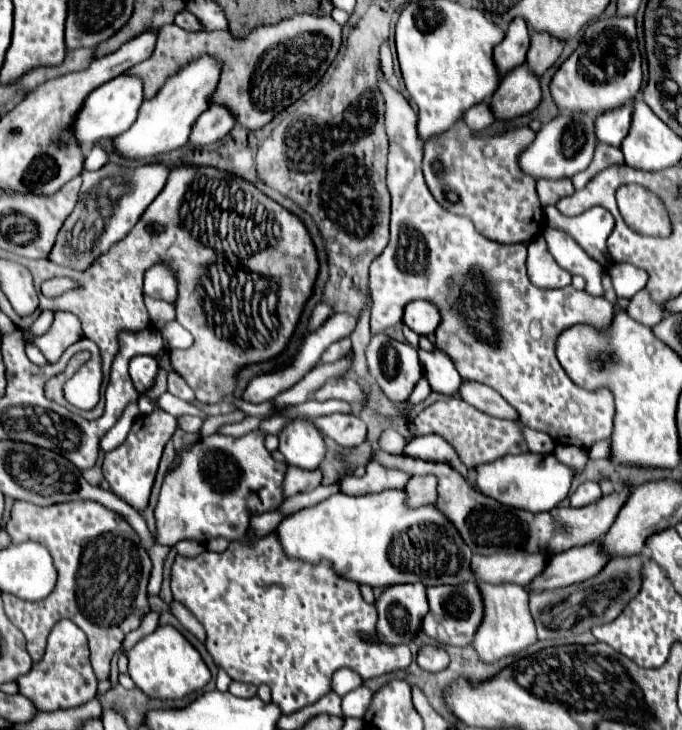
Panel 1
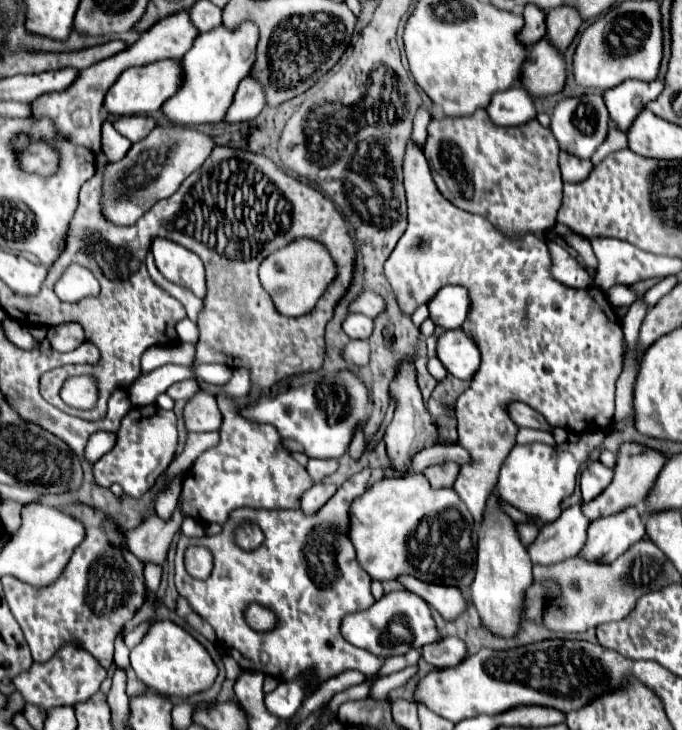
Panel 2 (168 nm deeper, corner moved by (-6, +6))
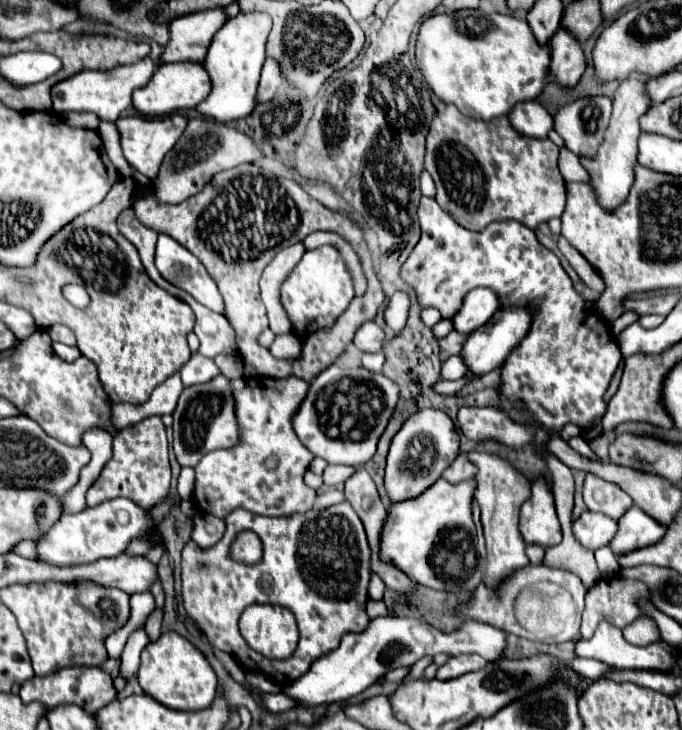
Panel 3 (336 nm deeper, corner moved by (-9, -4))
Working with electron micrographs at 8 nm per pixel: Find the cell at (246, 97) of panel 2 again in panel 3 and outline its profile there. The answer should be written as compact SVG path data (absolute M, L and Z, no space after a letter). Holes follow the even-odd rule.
M267 58L263 72L261 72L261 82L259 82L259 90L257 90L257 102L269 102L275 94L275 90L285 82L281 66L277 60Z

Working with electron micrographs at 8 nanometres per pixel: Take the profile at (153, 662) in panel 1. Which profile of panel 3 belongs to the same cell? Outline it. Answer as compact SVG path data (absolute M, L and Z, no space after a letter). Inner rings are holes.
M165 632L157 642L145 646L137 680L147 696L173 710L205 710L213 704L217 690L217 676L205 656L177 632Z

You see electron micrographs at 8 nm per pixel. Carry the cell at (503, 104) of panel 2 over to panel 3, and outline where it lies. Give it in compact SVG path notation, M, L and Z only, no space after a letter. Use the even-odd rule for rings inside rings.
M519 102L511 112L509 120L521 134L529 134L531 138L547 138L553 128L553 116L537 102Z

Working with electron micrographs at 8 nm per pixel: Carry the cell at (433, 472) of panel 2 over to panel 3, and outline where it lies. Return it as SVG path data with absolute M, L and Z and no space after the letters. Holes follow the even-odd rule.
M459 454L459 456L453 460L453 464L445 470L443 478L445 478L447 482L457 484L457 482L463 482L463 480L473 478L475 474L477 474L477 466L467 458L467 454Z

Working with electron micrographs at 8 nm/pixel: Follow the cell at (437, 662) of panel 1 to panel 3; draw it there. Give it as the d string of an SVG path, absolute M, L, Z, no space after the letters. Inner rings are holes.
M461 654L461 656L453 656L445 666L439 668L437 678L439 680L451 680L457 676L463 676L467 672L477 672L485 666L487 662L479 656L479 654Z

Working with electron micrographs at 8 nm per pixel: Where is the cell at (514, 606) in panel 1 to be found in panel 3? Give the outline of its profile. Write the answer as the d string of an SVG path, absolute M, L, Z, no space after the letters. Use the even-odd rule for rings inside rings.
M469 452L469 458L479 468L479 472L475 476L475 480L477 480L475 500L481 508L481 524L483 524L483 532L485 532L485 540L487 540L485 582L489 586L495 586L505 576L515 572L517 568L523 568L529 564L529 558L525 556L525 542L521 542L521 534L517 528L517 520L519 520L521 504L529 498L531 484L517 468L513 468L507 460L495 456L495 454Z

